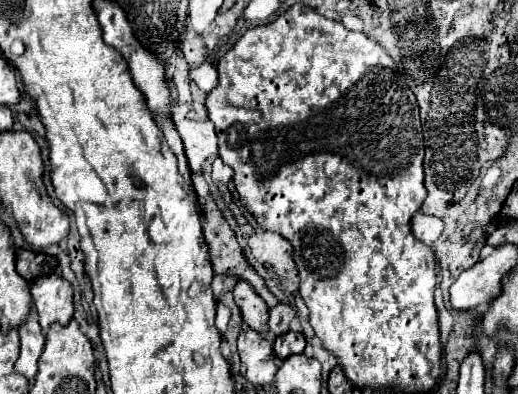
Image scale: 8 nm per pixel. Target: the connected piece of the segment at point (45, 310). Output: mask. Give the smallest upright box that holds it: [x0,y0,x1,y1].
[32,274,74,332]

